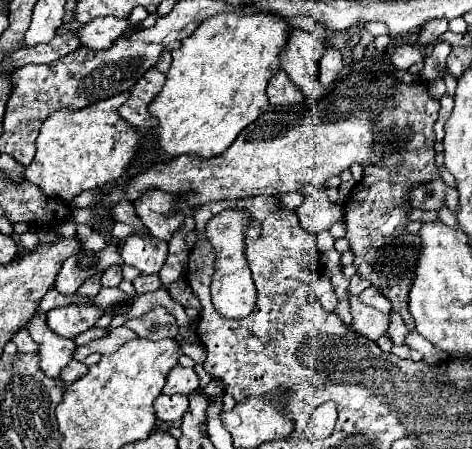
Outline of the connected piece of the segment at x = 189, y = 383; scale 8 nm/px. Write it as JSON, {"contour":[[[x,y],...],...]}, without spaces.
{"contour":[[[177,365],[167,375],[167,383],[163,387],[163,393],[167,393],[167,395],[173,395],[173,393],[189,395],[195,389],[199,389],[199,375],[193,369],[185,369],[185,367]]]}

